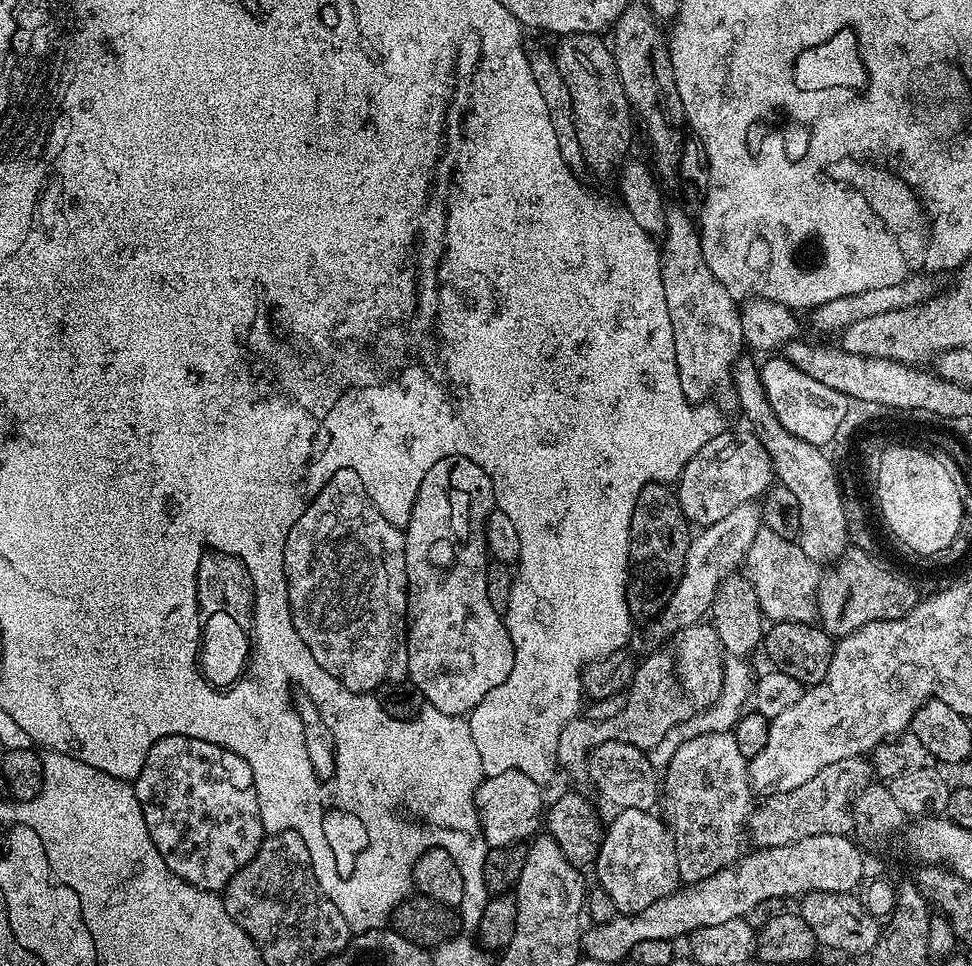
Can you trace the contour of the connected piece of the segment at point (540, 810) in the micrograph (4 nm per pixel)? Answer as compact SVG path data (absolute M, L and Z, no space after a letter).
M506 770L506 774L481 779L476 791L476 813L480 819L480 835L484 837L484 843L489 848L497 848L535 837L541 831L542 817L546 812L546 800L540 797L540 792L541 785L526 778L526 774L518 770Z

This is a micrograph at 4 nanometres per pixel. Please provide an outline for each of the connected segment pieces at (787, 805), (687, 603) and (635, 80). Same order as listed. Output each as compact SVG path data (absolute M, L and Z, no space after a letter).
M859 756L822 766L822 770L818 770L818 774L810 778L810 782L802 782L802 786L794 786L794 790L786 790L786 794L763 797L748 817L747 835L750 840L752 835L752 840L756 843L753 845L760 848L786 846L802 838L814 838L818 834L848 836L854 828L852 801L873 776L873 765Z
M749 502L730 510L722 522L701 527L692 537L692 543L688 545L684 573L670 598L670 602L664 607L664 611L658 617L658 625L664 634L680 632L686 626L699 624L712 611L714 594L721 580L733 575L736 568L745 563L750 542L754 542L754 534L762 526L760 510L755 503Z
M628 7L624 12L624 20L620 20L620 28L616 28L616 60L620 60L622 86L628 84L628 96L636 100L636 108L640 108L640 116L644 116L644 128L648 128L648 136L652 136L652 144L656 144L656 152L660 152L660 168L664 172L672 172L672 164L676 164L676 152L680 152L680 100L676 100L676 88L672 88L672 68L668 68L668 56L664 56L666 47L665 31L656 32L652 28L652 13L644 12L645 7Z

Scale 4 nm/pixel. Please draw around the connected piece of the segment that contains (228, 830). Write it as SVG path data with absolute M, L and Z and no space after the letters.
M164 736L150 746L142 774L134 781L136 797L146 818L146 830L150 830L150 838L158 846L158 854L162 854L166 866L190 886L217 894L223 893L230 878L254 858L266 835L255 792L232 781L224 759L225 753L217 744L202 742L202 738Z

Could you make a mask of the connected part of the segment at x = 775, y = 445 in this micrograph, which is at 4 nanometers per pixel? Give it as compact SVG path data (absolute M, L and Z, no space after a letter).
M740 358L732 366L730 373L731 387L736 387L736 400L749 420L751 431L762 442L766 454L772 463L775 479L786 490L798 498L798 514L800 515L800 549L818 566L828 566L845 555L840 546L843 543L844 531L850 525L844 521L840 511L839 497L842 494L840 480L836 477L836 468L827 456L825 449L819 444L802 442L802 438L794 438L790 430L786 430L778 418L774 418L774 410L770 410L770 402L766 402L766 394L762 390L760 369L746 358Z

